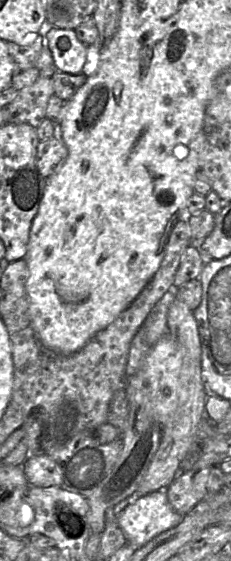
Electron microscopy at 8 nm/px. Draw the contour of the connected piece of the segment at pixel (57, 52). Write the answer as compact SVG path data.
M46 26L47 34L43 36L54 59L54 70L71 75L81 74L92 50L76 36L75 30L59 29Z

